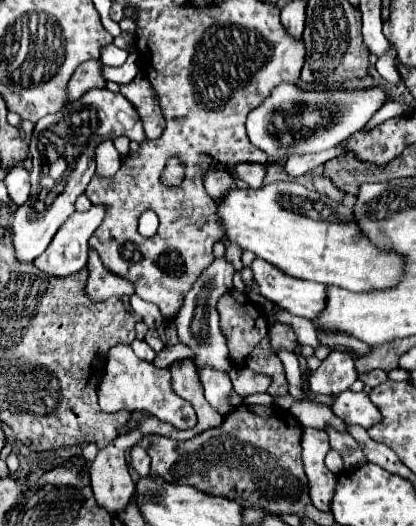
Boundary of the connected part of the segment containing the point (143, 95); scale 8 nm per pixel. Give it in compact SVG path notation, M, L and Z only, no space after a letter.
M138 74L132 84L120 86L120 92L136 106L142 122L146 138L160 138L166 126L166 120L162 116L158 96L152 88L152 84L146 80L146 74Z

